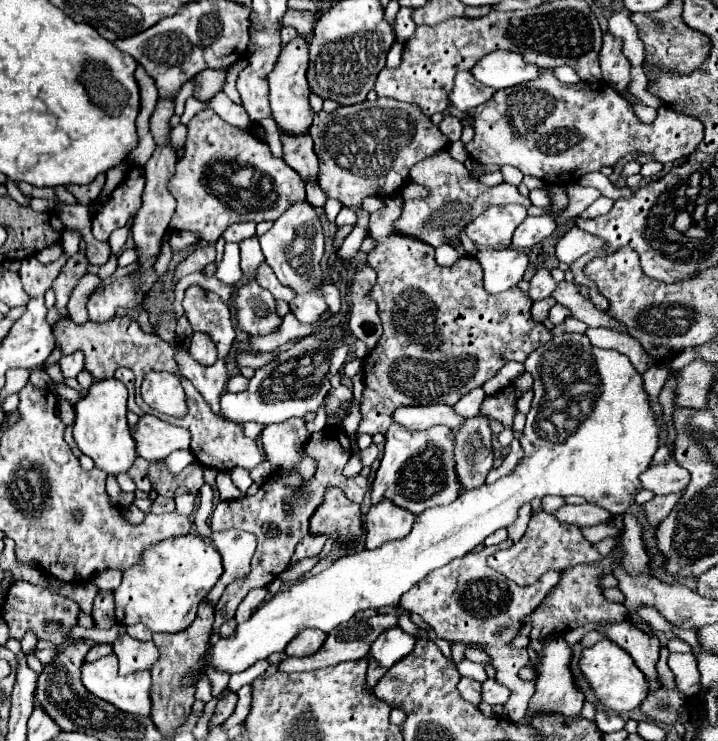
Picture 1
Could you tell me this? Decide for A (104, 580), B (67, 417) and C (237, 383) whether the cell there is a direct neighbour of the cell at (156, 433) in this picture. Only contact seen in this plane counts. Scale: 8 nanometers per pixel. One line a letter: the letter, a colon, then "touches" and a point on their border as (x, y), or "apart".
A: apart
B: apart
C: apart

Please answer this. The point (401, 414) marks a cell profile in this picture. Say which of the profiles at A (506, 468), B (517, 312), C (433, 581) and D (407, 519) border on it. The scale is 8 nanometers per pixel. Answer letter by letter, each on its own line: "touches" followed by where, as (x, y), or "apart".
A: apart
B: touches (416, 405)
C: apart
D: apart

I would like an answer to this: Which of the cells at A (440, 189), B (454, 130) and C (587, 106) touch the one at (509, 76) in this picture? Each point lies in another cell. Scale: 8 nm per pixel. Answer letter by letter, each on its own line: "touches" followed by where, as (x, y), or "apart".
A: apart
B: apart
C: touches (520, 83)

